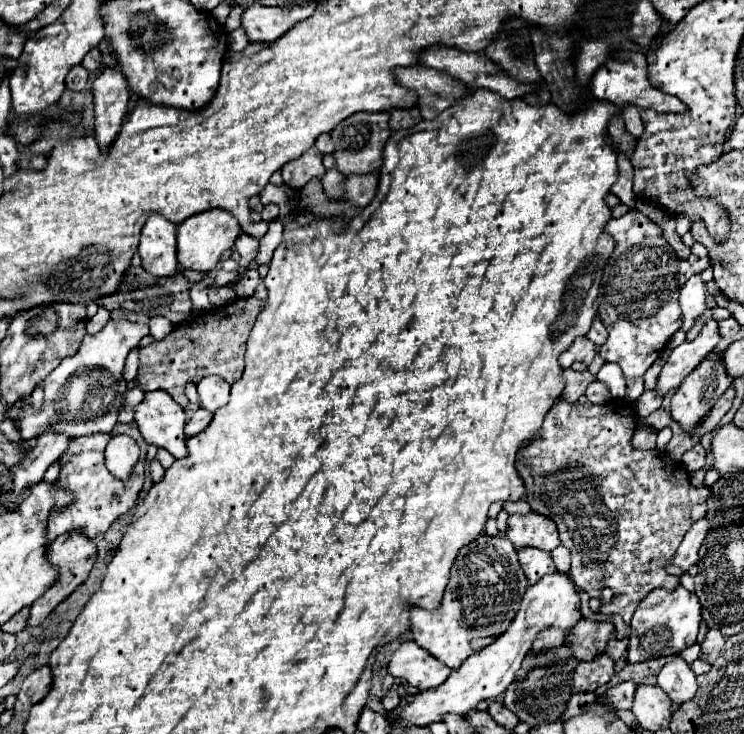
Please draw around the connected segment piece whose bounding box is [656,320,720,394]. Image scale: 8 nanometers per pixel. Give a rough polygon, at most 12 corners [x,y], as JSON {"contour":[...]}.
{"contour":[[718,322],[676,346],[656,384],[656,392],[680,382],[718,346]]}

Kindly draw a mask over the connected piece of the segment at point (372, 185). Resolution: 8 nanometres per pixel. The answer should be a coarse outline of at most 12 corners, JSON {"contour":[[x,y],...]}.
{"contour":[[380,172],[348,176],[346,200],[364,208],[376,196]]}

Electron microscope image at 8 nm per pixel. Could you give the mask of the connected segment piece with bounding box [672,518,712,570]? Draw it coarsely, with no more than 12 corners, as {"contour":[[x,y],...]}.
{"contour":[[694,522],[672,564],[688,570],[700,560],[698,550],[712,524]]}

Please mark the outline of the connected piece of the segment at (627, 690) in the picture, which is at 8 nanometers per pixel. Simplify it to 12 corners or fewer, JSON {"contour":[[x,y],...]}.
{"contour":[[622,682],[608,690],[618,708],[632,708],[634,682]]}

